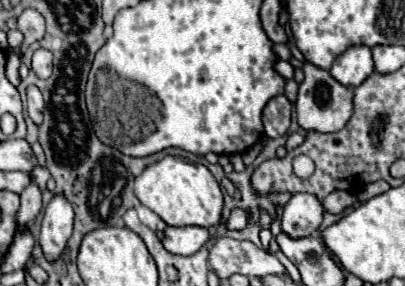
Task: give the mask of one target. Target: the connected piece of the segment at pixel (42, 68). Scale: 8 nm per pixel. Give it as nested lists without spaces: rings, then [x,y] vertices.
[[[38,49],[32,55],[32,71],[40,79],[48,79],[52,75],[52,53],[48,49]]]

